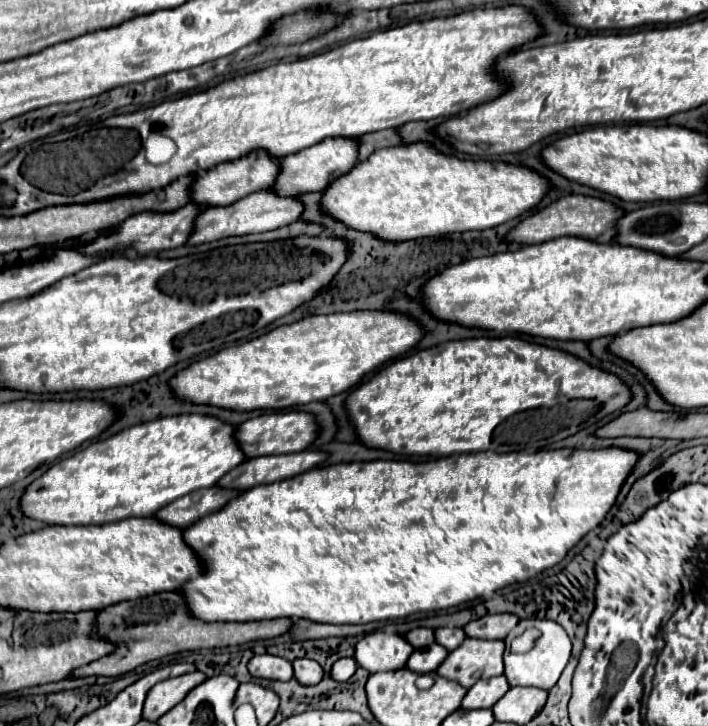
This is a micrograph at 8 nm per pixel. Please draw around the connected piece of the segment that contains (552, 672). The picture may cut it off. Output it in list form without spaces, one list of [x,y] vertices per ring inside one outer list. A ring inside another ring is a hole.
[[[526,618],[526,620],[518,622],[512,638],[506,638],[506,652],[504,652],[506,672],[504,672],[504,676],[508,678],[510,686],[536,686],[536,688],[550,690],[558,682],[568,660],[570,660],[570,638],[568,638],[566,630],[554,620]],[[530,628],[536,628],[536,638],[532,642],[532,648],[526,652],[512,652],[512,640],[522,636]]]

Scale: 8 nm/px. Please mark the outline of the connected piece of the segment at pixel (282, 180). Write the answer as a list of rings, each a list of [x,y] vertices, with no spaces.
[[[324,138],[310,148],[304,148],[296,154],[284,156],[280,162],[280,174],[274,186],[282,190],[282,194],[304,194],[304,192],[318,192],[328,188],[336,178],[344,176],[358,164],[358,150],[360,142],[356,138]]]

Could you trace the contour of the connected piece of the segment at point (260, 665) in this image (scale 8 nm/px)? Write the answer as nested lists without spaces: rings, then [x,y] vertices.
[[[260,654],[248,662],[248,670],[252,676],[268,678],[268,680],[290,680],[294,676],[292,664],[280,656]]]

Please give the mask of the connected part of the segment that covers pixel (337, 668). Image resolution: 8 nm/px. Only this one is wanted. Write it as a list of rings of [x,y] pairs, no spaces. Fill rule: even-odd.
[[[340,658],[332,666],[332,678],[338,682],[346,682],[356,672],[356,660],[354,658]]]

